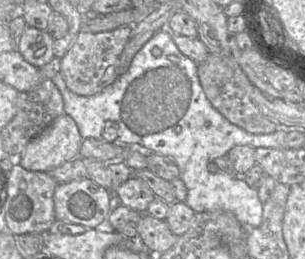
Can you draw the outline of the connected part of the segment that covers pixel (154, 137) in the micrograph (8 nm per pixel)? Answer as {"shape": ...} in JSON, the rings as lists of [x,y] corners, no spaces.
{"shape":[[[167,28],[156,32],[136,53],[128,70],[94,96],[80,96],[70,91],[60,71],[52,80],[62,94],[64,112],[76,122],[82,139],[102,138],[105,122],[115,121],[118,124],[118,136],[114,144],[139,144],[151,152],[169,156],[176,161],[180,169],[180,178],[188,191],[185,203],[196,213],[230,211],[245,227],[246,236],[249,229],[261,225],[263,203],[258,197],[258,190],[249,187],[243,177],[231,177],[222,171],[210,173],[207,164],[217,157],[227,155],[229,150],[237,145],[249,145],[254,148],[286,148],[286,129],[278,128],[270,134],[252,134],[231,123],[209,101],[199,80],[198,64],[181,53]]]}

